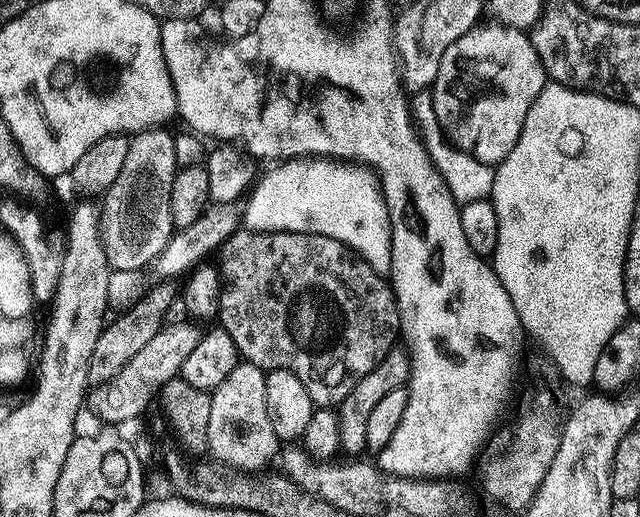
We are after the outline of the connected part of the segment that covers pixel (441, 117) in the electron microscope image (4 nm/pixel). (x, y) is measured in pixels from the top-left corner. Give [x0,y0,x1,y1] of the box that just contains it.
[430,21,546,165]

